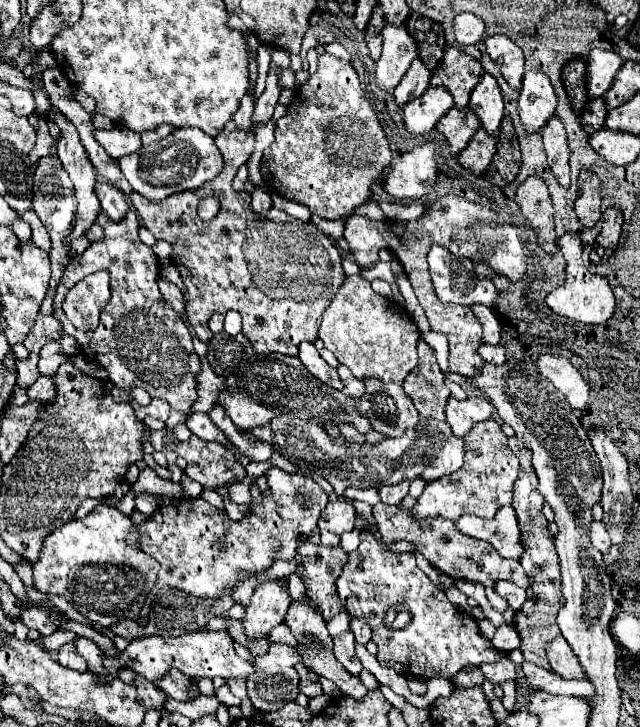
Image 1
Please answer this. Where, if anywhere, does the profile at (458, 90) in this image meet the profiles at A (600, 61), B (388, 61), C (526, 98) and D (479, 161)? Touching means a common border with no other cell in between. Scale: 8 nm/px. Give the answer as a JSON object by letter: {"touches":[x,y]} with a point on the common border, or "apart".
{"A":"apart","B":"apart","C":"apart","D":"apart"}

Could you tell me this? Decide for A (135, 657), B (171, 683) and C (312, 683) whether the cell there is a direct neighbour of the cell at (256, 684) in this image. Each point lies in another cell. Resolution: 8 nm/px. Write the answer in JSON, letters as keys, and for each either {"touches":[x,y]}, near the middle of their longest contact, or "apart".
{"A":{"touches":[254,670]},"B":"apart","C":{"touches":[297,674]}}

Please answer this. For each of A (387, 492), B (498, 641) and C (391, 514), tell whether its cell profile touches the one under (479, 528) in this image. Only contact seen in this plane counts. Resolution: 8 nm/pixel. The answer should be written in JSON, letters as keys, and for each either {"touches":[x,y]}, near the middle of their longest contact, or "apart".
{"A":"apart","B":"apart","C":{"touches":[485,541]}}

